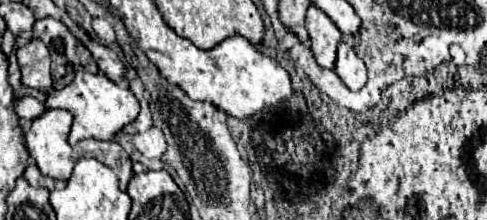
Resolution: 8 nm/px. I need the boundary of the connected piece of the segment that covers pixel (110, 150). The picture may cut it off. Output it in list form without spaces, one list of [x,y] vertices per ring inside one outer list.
[[[85,140],[77,146],[77,154],[93,154],[101,162],[105,162],[119,178],[119,188],[125,192],[129,178],[133,176],[129,154],[117,144],[117,142],[97,142],[97,140]]]

